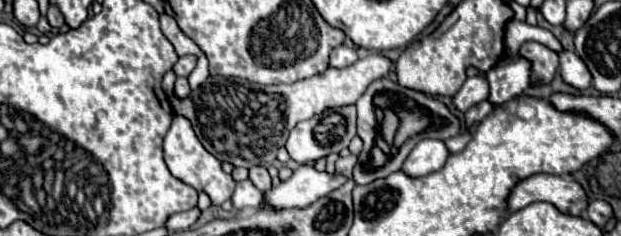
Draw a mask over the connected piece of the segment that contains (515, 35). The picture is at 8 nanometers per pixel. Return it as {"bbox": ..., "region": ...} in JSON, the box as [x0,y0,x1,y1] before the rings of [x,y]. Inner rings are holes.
{"bbox":[505,20,563,56],"region":[[[511,20],[507,24],[507,30],[505,30],[505,46],[507,46],[507,54],[515,56],[519,46],[525,44],[527,40],[537,40],[541,44],[545,44],[547,48],[551,48],[553,52],[561,52],[563,46],[559,44],[559,40],[545,28],[539,28],[539,26],[531,26],[527,22],[519,22],[519,20]]]}

